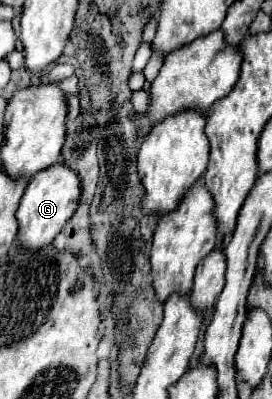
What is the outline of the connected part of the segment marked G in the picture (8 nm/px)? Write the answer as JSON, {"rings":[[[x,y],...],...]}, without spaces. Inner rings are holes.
{"rings":[[[55,164],[39,174],[35,174],[25,188],[25,194],[21,198],[19,210],[17,210],[17,244],[25,250],[39,250],[53,242],[53,238],[63,230],[67,220],[73,216],[77,202],[81,196],[81,180],[75,176],[71,168],[65,164]]]}

